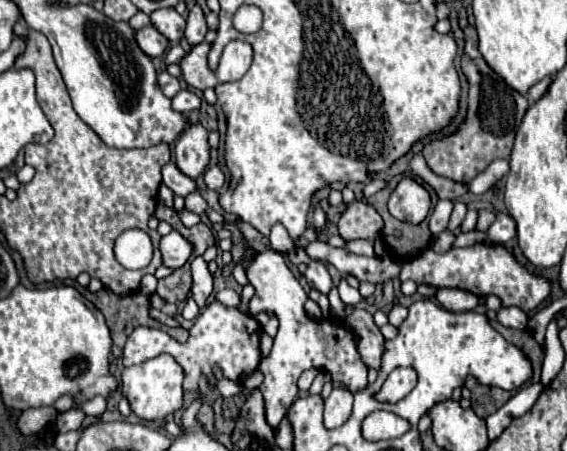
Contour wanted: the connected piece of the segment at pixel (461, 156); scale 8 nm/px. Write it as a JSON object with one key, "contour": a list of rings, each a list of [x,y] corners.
{"contour":[[[467,25],[463,33],[465,33],[465,53],[461,57],[461,69],[469,81],[467,119],[455,135],[427,143],[423,155],[427,159],[427,165],[433,169],[433,173],[467,185],[473,177],[485,171],[491,161],[507,159],[511,155],[517,127],[521,125],[521,119],[529,103],[527,97],[521,97],[515,89],[509,89],[509,85],[505,85],[505,81],[501,81],[501,77],[497,77],[497,73],[489,69],[489,65],[485,63],[485,59],[477,49],[475,27]]]}

